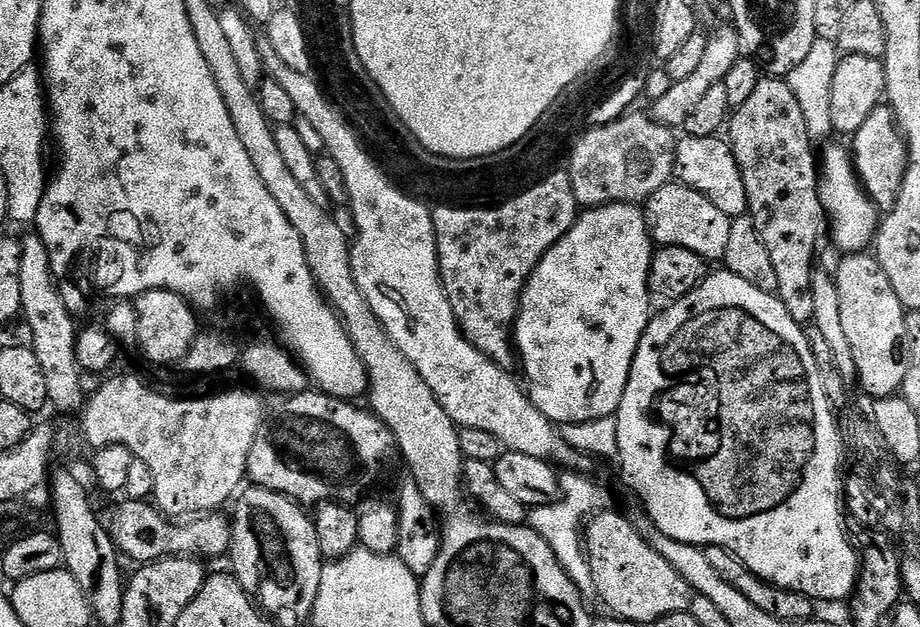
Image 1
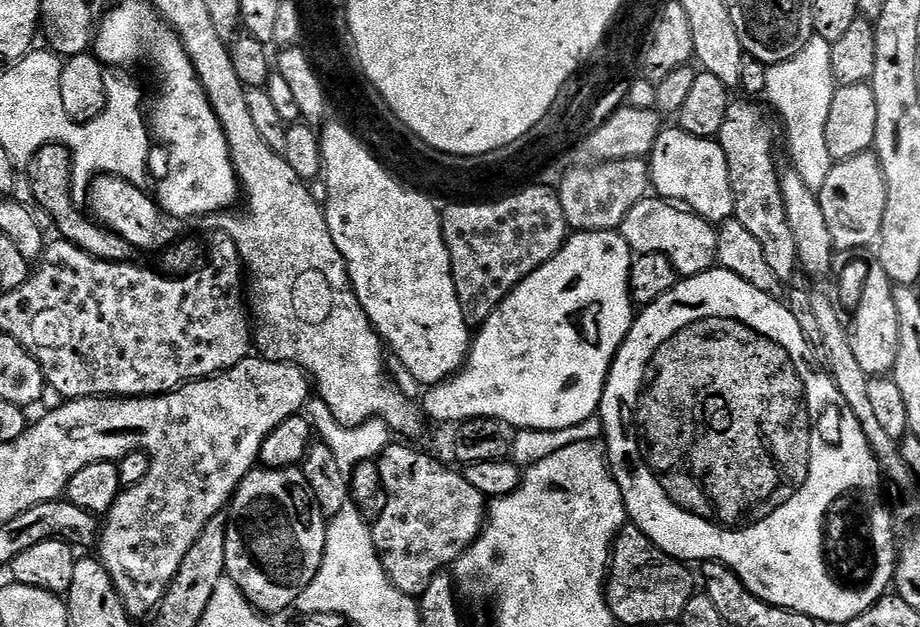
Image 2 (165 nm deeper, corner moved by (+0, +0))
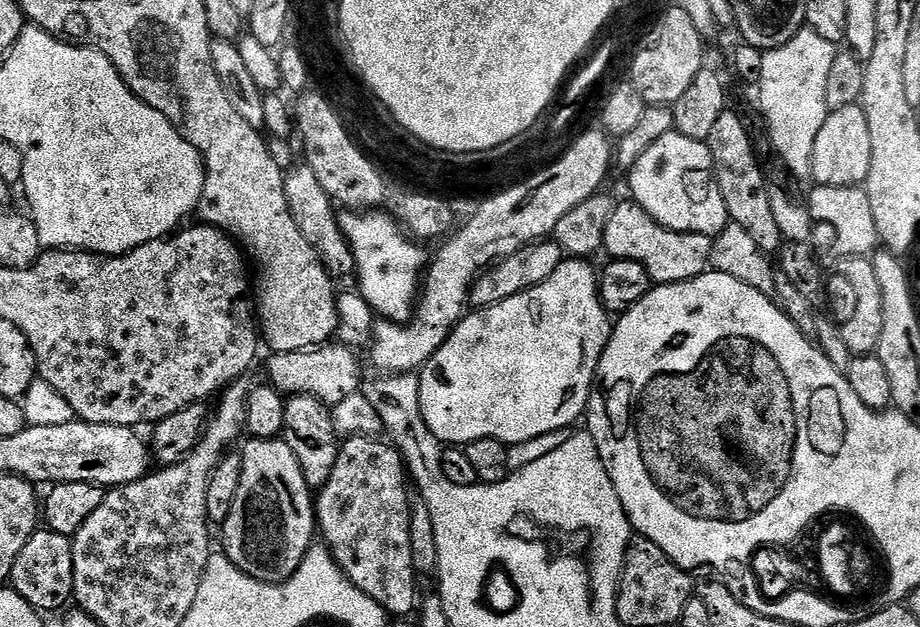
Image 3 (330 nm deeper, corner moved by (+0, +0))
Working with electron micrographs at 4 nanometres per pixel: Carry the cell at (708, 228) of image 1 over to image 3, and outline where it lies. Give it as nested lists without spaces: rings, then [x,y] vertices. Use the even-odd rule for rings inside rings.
[[[617,203],[610,214],[610,222],[606,222],[603,251],[609,252],[607,255],[611,259],[629,260],[646,266],[646,274],[650,274],[650,278],[656,284],[677,284],[683,280],[698,278],[702,273],[709,271],[713,237],[694,234],[693,232],[675,232],[666,226],[662,226],[654,218],[650,218],[650,214],[646,214],[646,210],[642,210],[639,204],[627,203]]]

